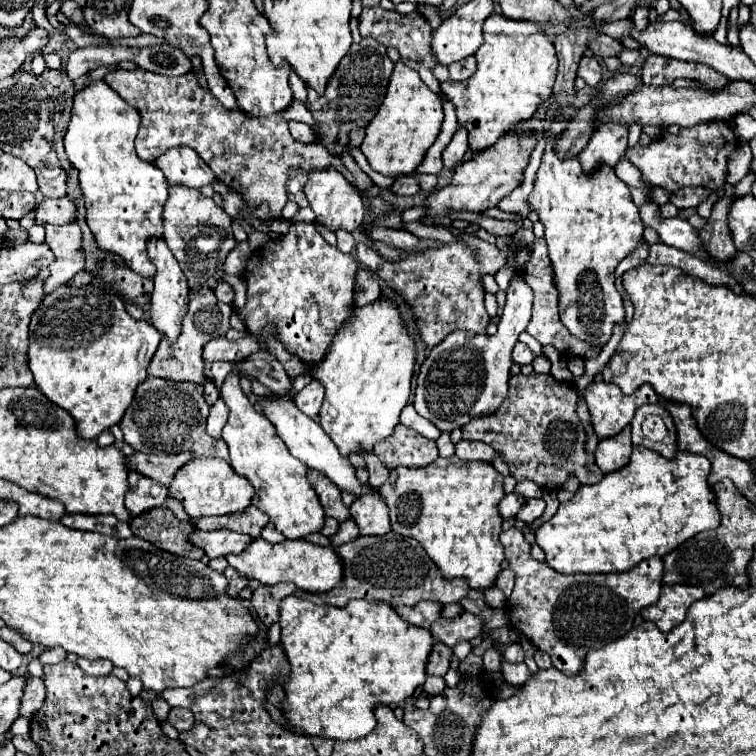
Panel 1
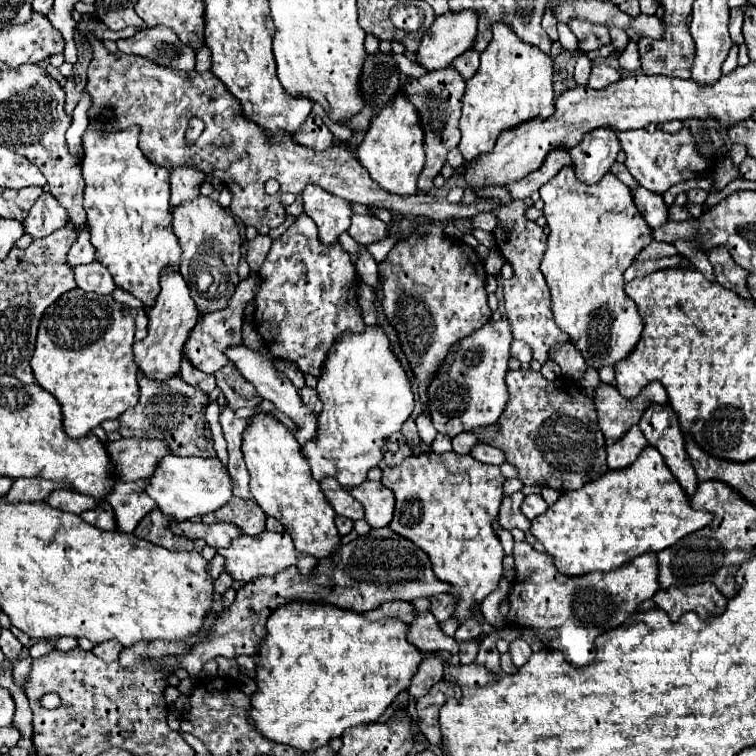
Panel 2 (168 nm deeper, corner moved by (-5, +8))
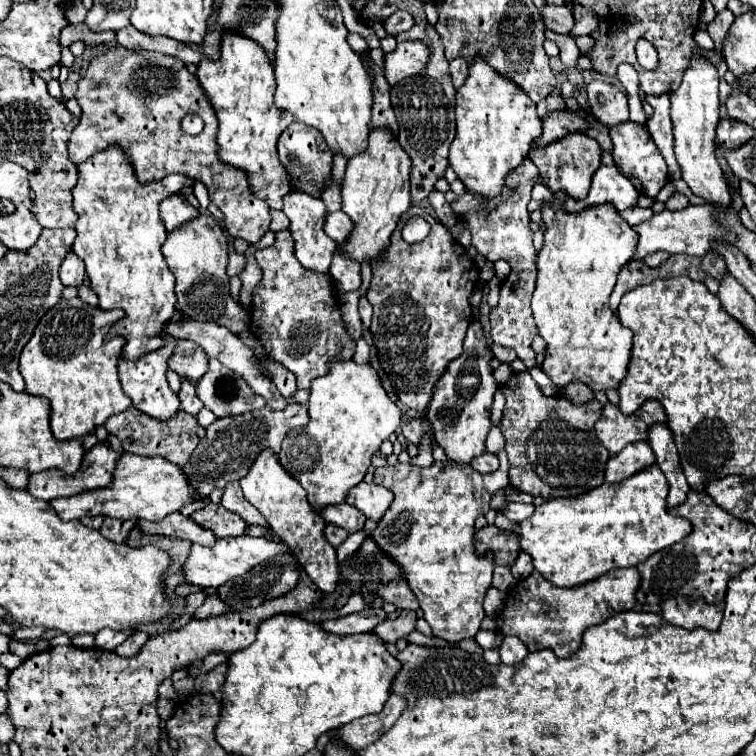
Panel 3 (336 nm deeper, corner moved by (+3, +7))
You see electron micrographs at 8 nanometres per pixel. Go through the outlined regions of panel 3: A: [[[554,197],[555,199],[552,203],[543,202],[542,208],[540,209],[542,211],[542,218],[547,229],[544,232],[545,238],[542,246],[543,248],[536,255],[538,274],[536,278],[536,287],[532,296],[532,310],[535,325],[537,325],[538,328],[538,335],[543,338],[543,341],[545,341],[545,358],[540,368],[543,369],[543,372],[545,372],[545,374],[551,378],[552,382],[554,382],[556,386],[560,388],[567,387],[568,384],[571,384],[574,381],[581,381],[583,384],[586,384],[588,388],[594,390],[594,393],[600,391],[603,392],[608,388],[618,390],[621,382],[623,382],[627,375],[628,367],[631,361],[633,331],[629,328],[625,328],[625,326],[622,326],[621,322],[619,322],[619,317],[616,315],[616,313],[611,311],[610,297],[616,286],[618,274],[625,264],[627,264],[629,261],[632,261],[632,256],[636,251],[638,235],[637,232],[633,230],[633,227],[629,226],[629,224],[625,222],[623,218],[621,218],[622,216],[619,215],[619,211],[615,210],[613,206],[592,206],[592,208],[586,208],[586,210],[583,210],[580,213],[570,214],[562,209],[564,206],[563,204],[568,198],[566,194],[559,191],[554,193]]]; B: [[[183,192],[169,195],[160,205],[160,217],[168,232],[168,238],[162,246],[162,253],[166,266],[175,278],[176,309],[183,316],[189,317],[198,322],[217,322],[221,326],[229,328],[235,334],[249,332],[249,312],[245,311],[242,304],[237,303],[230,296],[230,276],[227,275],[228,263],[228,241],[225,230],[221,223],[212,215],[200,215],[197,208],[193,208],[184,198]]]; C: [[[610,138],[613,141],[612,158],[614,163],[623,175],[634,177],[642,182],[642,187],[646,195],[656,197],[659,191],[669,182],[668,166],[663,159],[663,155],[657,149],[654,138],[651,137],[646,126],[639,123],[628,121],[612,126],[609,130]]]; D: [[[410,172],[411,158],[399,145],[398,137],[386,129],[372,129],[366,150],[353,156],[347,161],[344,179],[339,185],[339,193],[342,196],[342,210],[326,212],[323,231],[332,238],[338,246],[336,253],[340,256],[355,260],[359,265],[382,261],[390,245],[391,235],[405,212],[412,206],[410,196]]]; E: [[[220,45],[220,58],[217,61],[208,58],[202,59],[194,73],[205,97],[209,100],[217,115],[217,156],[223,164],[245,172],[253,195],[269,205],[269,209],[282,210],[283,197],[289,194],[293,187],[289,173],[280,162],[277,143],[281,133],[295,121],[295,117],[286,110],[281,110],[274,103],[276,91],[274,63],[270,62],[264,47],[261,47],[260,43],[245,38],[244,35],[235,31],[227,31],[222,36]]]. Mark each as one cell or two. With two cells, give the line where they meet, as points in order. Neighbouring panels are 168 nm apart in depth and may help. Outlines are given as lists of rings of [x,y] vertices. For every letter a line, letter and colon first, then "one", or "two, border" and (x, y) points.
A: one
B: two, border (200, 215), (184, 224), (168, 233)
C: one
D: two, border (341, 211), (351, 220), (352, 229), (344, 240), (338, 243)
E: one

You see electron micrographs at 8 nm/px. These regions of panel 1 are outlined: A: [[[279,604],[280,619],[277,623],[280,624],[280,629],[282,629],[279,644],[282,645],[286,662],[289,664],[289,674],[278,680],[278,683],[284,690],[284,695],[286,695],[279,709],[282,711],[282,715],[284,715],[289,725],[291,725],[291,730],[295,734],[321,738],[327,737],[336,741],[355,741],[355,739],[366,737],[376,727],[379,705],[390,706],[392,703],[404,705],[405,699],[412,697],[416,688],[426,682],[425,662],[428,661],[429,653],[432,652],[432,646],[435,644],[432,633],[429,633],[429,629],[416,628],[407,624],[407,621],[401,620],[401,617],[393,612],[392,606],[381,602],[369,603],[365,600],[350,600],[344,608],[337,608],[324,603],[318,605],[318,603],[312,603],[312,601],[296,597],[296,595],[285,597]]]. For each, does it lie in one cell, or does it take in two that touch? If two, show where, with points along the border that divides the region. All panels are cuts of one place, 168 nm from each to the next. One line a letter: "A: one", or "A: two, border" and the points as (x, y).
A: one

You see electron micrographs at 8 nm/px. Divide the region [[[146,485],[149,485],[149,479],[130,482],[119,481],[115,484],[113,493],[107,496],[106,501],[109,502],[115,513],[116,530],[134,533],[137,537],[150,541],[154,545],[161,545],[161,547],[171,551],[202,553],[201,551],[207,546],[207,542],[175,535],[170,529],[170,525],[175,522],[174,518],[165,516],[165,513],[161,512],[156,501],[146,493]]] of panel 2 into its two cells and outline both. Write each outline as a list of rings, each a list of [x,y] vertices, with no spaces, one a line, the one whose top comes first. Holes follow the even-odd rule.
[[[149,479],[130,482],[117,482],[115,490],[109,494],[106,501],[109,502],[116,519],[116,530],[133,533],[139,521],[157,506],[146,493],[146,485]]]
[[[155,507],[139,521],[133,533],[137,537],[150,541],[154,545],[161,545],[171,551],[202,553],[201,551],[207,546],[207,542],[175,535],[170,529],[173,522],[175,522],[173,517],[165,516],[161,509]]]

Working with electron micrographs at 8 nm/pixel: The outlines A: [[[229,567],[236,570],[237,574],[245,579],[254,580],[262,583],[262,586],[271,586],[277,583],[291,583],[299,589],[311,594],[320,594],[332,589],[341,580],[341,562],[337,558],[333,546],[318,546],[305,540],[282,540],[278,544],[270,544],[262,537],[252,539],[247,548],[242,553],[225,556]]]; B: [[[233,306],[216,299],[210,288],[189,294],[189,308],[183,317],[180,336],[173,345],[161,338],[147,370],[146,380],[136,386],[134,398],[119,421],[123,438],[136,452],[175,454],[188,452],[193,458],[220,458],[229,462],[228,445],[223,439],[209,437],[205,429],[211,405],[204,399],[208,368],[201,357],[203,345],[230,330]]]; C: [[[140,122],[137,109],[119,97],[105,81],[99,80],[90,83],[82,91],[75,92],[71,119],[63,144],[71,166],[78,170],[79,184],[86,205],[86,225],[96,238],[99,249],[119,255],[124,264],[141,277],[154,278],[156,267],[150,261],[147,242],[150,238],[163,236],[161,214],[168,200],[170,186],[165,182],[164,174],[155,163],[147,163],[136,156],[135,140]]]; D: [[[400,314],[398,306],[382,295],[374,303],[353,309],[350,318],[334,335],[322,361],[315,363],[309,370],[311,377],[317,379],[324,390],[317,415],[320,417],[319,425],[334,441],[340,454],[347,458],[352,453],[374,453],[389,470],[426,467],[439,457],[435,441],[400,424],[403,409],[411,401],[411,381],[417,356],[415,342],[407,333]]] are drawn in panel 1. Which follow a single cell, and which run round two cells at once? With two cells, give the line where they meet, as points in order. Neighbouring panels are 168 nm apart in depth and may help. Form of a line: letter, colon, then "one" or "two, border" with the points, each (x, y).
A: one
B: two, border (147, 376), (159, 376), (174, 381), (187, 380), (203, 386)
C: one
D: two, border (399, 424), (394, 428), (390, 436), (379, 440), (373, 446), (373, 452)

